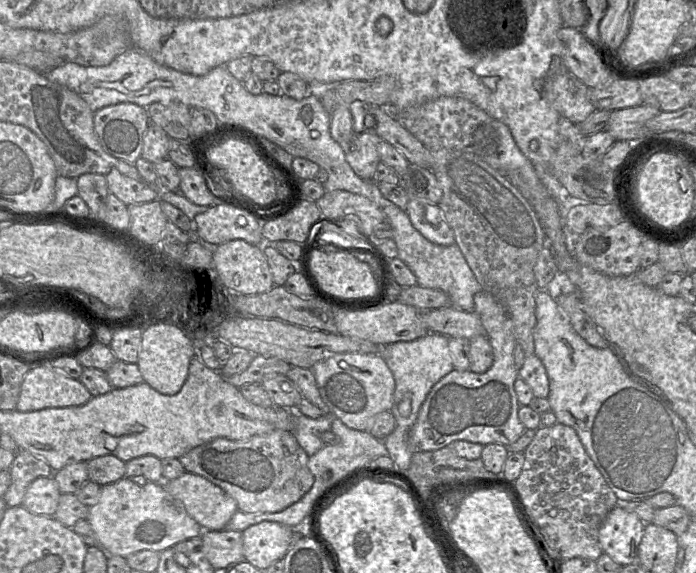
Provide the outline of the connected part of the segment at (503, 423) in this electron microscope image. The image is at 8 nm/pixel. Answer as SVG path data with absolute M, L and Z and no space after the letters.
M485 290L474 295L473 311L479 316L493 348L493 364L484 373L453 369L432 387L409 432L413 453L438 450L456 440L509 446L526 430L518 417L521 405L514 387L519 370L513 354L517 340L512 319L495 297Z

